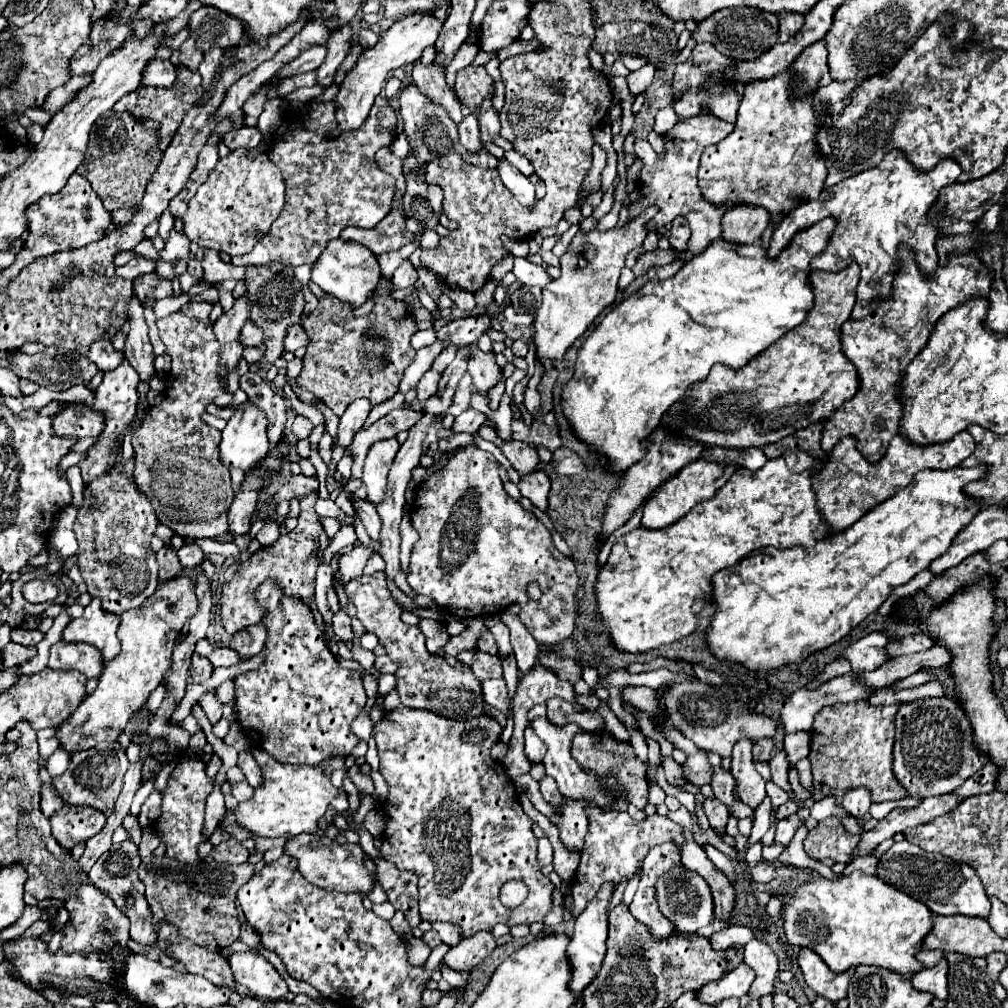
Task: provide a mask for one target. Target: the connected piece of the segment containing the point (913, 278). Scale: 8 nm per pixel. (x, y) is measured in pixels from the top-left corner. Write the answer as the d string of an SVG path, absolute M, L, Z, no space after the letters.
M908 246L900 248L902 268L894 278L892 296L872 304L872 316L866 316L858 322L846 320L840 330L842 354L856 366L860 386L854 398L844 402L834 414L822 420L822 438L820 446L828 454L834 444L844 438L856 438L856 446L862 456L870 462L878 462L890 440L898 432L898 420L902 418L902 404L898 400L896 382L902 378L902 370L914 360L914 356L926 346L934 324L948 310L968 302L970 298L986 296L992 284L992 272L976 258L976 254L962 254L950 258L946 268L938 268L930 278L924 278L918 272L914 262L914 252Z

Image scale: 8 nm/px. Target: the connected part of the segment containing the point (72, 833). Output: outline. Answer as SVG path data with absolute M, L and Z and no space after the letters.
M62 806L52 814L50 826L52 836L62 844L66 850L72 850L80 840L88 840L90 836L98 834L106 824L106 816L90 806Z

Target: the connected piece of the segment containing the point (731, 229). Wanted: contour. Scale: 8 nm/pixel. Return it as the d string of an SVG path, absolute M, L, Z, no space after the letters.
M734 206L734 210L728 210L722 216L722 234L726 242L732 244L750 244L760 238L760 234L766 230L770 222L770 216L764 208L752 208L752 206Z

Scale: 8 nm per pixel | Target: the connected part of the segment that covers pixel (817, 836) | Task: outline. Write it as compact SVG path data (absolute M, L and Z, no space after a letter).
M828 818L818 824L804 840L804 850L814 860L832 858L834 862L852 862L852 852L860 842L860 834L850 834L838 818Z

